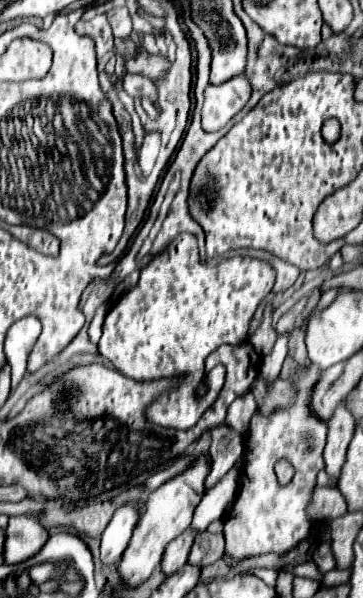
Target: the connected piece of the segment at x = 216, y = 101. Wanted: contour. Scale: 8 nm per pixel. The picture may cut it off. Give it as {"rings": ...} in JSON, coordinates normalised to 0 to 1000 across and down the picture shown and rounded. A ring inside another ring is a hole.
{"rings":[[[675,125],[642,129],[614,142],[576,142],[565,149],[565,176],[554,189],[554,212],[592,222],[658,189],[691,162],[691,139]]]}

